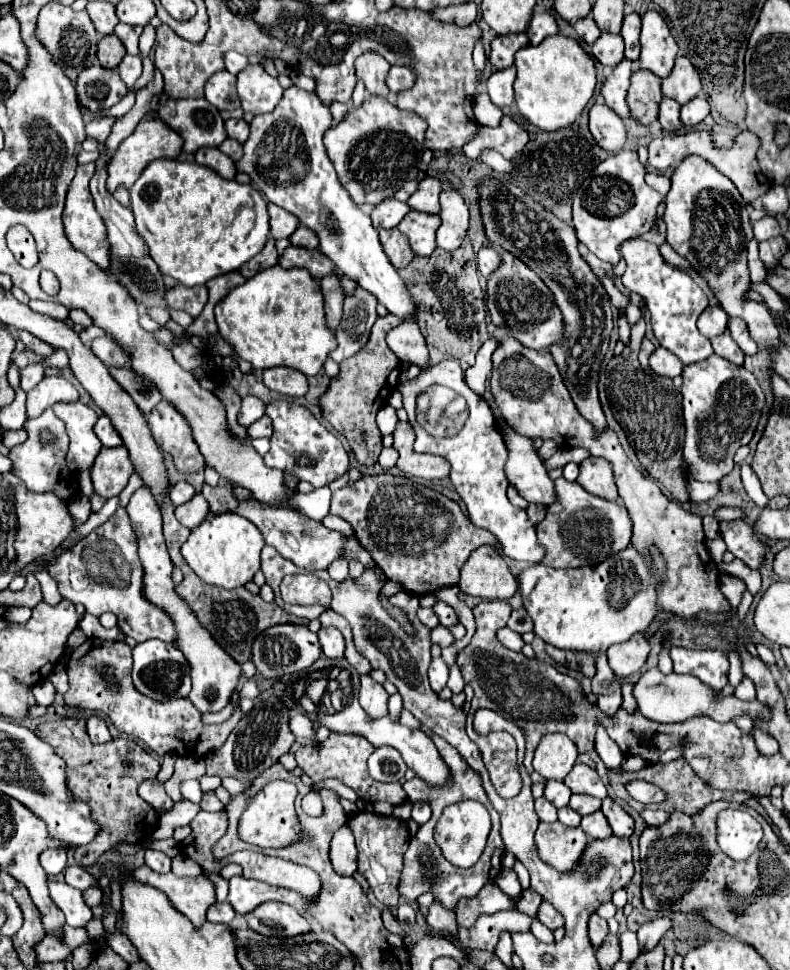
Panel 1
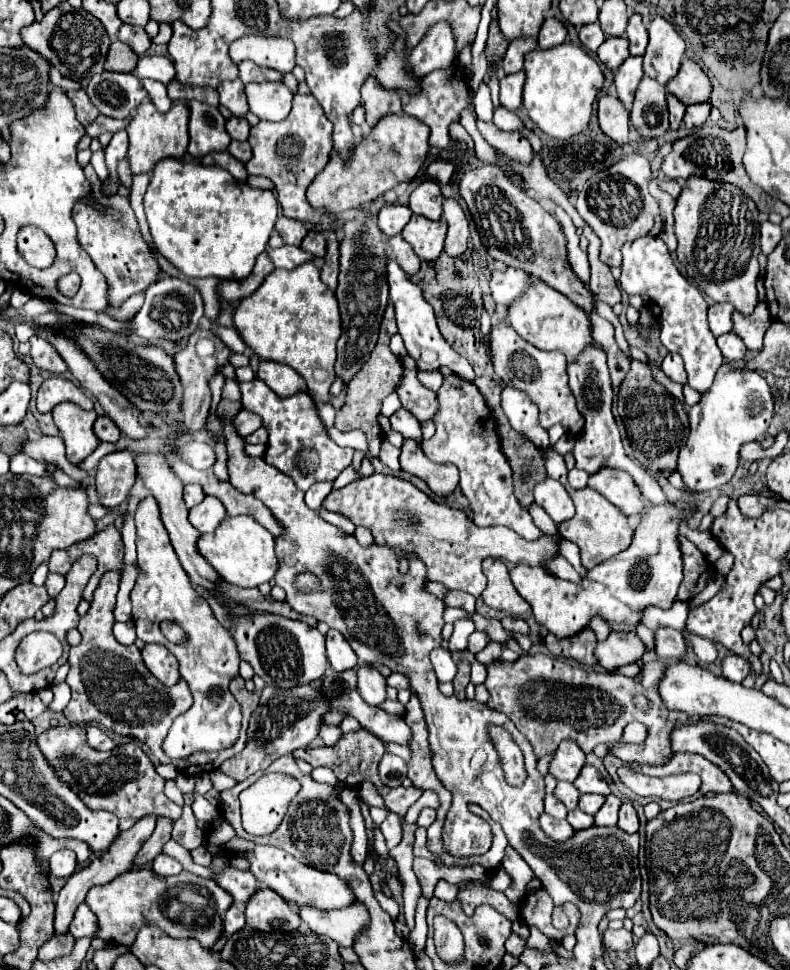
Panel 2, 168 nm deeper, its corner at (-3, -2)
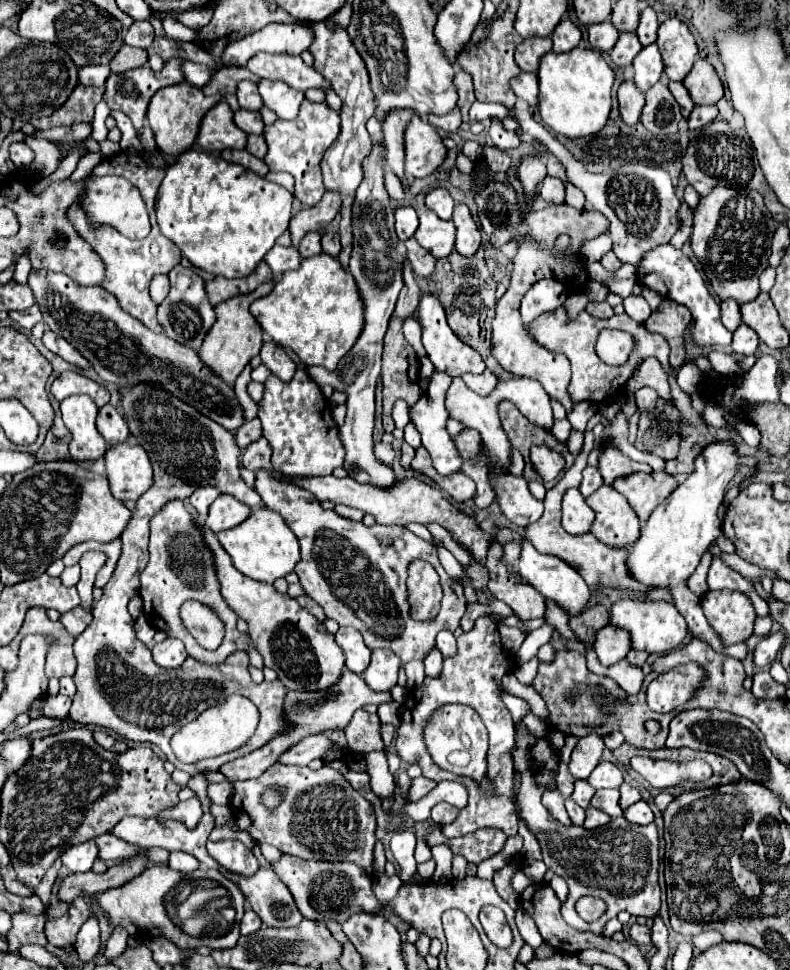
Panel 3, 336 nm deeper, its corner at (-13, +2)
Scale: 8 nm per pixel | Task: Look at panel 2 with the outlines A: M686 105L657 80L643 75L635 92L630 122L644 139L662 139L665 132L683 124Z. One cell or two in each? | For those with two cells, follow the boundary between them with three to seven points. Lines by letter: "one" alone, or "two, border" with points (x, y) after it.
A: two, border (667, 93), (666, 104), (669, 127)

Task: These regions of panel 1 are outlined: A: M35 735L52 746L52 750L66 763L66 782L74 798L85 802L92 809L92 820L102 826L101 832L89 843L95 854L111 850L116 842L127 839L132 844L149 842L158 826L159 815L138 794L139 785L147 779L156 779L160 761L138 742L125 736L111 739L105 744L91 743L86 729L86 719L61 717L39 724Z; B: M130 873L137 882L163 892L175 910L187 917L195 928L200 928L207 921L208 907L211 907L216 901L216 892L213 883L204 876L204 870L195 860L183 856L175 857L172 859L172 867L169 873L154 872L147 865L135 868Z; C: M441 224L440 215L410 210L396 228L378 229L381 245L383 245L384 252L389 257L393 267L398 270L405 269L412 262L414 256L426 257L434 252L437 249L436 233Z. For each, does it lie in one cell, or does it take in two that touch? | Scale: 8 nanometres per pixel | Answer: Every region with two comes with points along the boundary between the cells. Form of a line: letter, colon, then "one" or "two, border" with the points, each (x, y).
A: one
B: two, border (170, 871), (180, 876), (193, 876), (203, 873)
C: two, border (396, 228), (404, 235), (412, 251), (416, 254)

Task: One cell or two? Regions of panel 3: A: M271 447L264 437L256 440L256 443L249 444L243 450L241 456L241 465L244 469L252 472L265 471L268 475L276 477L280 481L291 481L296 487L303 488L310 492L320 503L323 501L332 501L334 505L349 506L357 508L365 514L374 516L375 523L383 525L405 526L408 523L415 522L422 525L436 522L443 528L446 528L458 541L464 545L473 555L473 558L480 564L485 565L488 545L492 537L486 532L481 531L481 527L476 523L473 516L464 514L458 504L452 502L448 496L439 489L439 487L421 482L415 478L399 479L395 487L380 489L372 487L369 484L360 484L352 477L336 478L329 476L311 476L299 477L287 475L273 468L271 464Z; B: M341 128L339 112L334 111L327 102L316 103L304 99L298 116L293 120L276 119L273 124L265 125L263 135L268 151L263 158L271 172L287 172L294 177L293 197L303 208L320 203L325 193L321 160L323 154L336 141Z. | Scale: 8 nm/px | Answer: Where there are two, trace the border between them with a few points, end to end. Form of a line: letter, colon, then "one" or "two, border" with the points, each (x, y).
A: one
B: one

